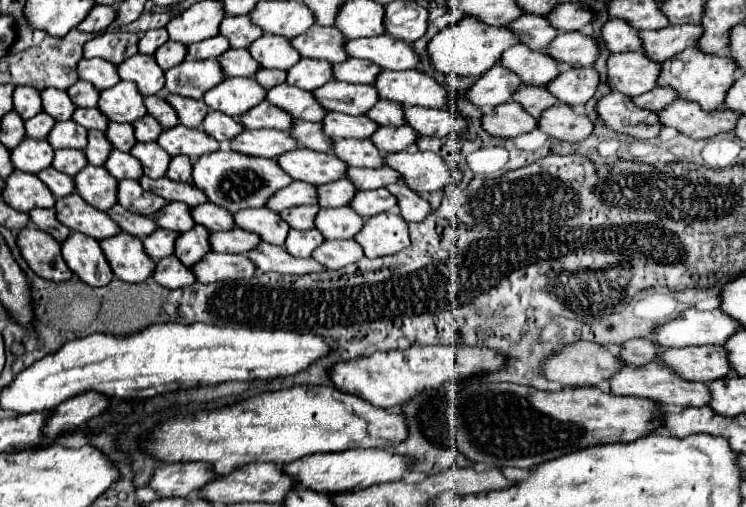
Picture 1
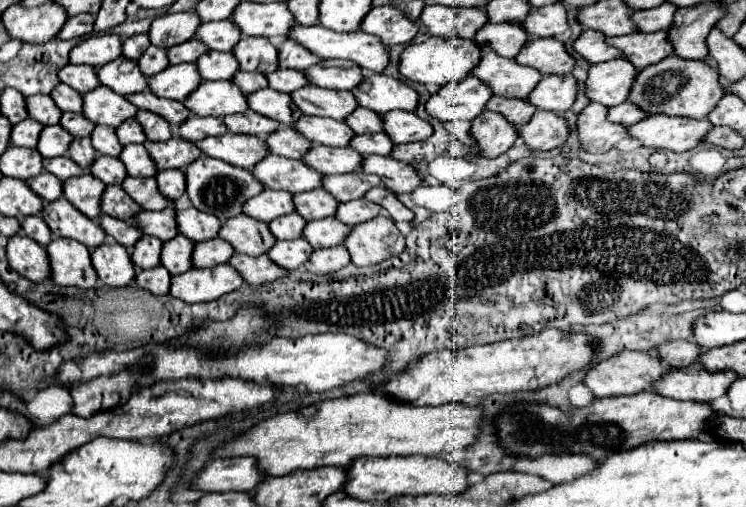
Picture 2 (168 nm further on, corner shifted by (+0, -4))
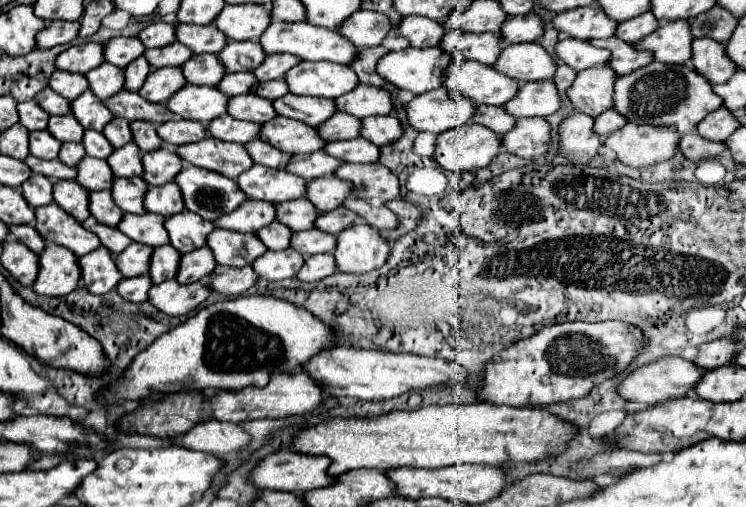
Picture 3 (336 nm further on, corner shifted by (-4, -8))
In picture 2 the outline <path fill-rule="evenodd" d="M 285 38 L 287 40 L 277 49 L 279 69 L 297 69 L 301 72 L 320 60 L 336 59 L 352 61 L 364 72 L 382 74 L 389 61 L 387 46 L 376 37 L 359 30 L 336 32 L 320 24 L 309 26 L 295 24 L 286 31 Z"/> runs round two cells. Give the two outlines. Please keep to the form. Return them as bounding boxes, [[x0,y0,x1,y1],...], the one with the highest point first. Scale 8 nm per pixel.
[[285,24,389,74],[277,40,320,72]]

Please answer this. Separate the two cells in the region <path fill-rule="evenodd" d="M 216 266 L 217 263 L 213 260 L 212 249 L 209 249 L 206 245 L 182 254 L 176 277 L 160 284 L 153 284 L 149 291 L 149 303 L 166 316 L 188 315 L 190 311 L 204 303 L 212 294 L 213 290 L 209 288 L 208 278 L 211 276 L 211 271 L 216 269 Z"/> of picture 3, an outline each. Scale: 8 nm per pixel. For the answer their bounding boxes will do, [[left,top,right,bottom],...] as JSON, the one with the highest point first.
[[176,245,217,284],[149,278,213,316]]

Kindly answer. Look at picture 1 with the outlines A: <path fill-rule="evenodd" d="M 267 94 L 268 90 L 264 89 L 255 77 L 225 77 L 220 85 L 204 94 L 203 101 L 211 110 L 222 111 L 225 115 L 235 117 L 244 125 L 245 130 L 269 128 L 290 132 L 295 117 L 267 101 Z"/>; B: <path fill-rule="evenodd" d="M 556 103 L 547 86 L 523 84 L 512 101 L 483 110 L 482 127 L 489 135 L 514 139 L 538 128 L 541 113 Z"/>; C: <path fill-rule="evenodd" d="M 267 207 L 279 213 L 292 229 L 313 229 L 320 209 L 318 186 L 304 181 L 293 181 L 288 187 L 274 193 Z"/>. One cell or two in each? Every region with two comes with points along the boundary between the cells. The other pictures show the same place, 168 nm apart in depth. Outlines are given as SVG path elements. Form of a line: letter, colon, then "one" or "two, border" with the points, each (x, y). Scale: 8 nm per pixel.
A: two, border (265, 100), (252, 106), (239, 119)
B: two, border (512, 100), (518, 102), (537, 118)
C: two, border (317, 205), (299, 204), (289, 206), (279, 213)

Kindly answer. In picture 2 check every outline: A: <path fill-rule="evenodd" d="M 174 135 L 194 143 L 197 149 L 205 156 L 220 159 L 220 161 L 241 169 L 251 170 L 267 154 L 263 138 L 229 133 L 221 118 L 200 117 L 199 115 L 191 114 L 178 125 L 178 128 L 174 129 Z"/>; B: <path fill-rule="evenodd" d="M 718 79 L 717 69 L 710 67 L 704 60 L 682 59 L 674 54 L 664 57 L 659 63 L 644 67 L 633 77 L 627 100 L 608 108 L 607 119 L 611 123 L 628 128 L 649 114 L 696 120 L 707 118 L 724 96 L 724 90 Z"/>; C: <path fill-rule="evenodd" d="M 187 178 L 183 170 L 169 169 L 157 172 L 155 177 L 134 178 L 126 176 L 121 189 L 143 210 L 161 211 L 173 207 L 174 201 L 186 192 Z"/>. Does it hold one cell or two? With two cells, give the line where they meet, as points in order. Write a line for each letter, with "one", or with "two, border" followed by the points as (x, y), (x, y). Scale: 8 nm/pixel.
A: two, border (226, 132), (206, 136), (194, 143)
B: two, border (627, 100), (638, 107), (648, 114)
C: two, border (155, 177), (156, 189), (166, 199), (173, 202)

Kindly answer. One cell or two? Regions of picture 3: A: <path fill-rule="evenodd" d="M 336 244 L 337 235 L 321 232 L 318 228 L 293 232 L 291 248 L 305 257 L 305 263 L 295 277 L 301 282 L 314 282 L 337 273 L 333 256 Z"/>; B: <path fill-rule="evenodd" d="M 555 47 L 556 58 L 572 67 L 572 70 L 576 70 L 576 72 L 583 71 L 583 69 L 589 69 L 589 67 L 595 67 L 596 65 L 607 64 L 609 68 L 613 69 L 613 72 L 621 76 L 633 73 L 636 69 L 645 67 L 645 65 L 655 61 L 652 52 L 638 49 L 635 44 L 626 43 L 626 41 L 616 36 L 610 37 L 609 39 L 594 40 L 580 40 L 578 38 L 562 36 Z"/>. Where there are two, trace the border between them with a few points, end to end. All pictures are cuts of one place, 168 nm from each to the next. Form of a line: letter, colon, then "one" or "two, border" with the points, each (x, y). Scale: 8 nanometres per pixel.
A: two, border (332, 253), (318, 252), (305, 258)
B: two, border (590, 40), (595, 46), (605, 48), (611, 53), (607, 63)

